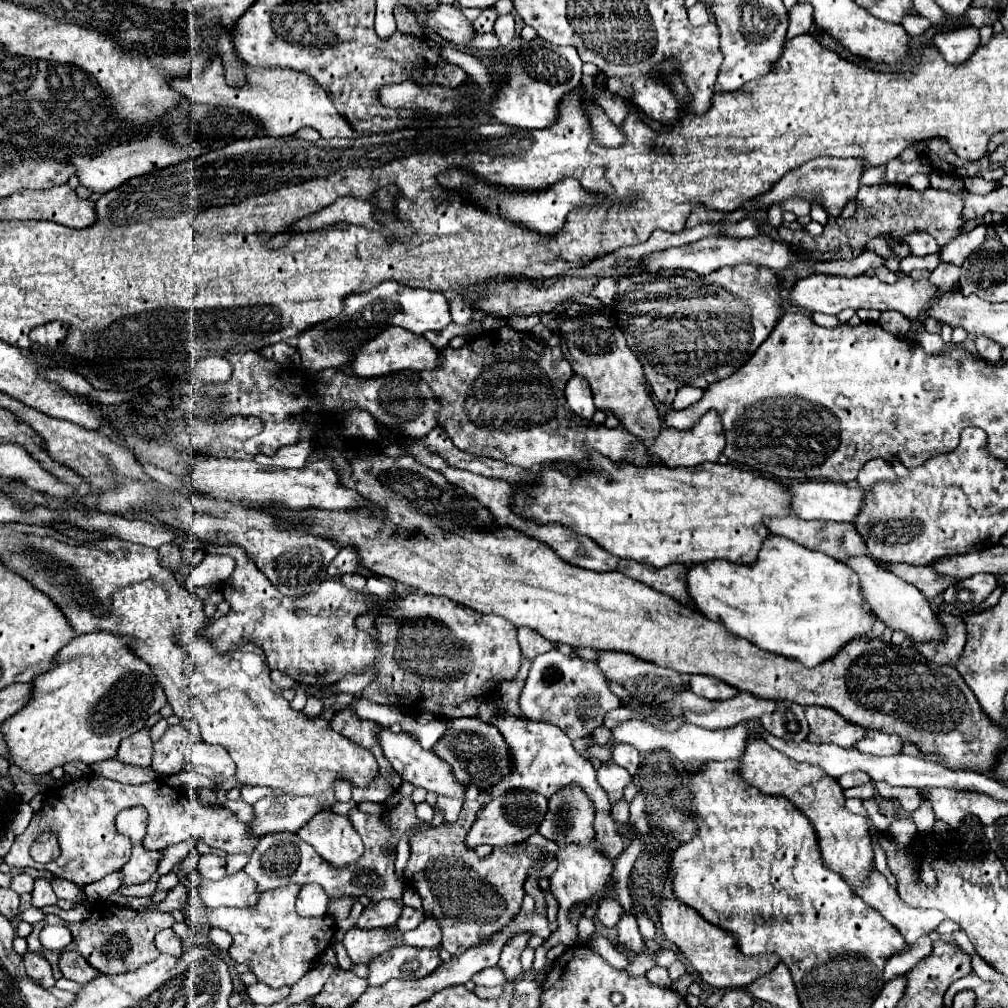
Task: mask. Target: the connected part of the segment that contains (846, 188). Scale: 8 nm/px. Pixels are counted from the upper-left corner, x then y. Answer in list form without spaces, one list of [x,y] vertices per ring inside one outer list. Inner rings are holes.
[[[829,156],[815,158],[813,162],[807,162],[805,166],[799,166],[797,170],[791,170],[789,174],[785,174],[785,178],[781,178],[781,182],[777,182],[777,186],[773,186],[767,194],[757,198],[757,202],[769,206],[793,196],[805,196],[811,202],[819,202],[829,216],[839,216],[845,204],[857,198],[863,170],[865,166],[863,166],[863,160],[859,158],[829,158]]]

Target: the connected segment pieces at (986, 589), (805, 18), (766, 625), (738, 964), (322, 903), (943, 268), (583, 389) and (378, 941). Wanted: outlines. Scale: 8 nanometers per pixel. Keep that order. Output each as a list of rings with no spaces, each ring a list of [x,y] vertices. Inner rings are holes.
[[[977,574],[967,580],[961,580],[961,588],[971,592],[969,608],[979,608],[979,604],[997,588],[997,576],[993,574]]]
[[[795,4],[791,8],[791,14],[789,14],[789,30],[787,30],[787,38],[795,38],[799,34],[807,34],[811,24],[813,24],[813,10],[809,10],[809,6],[801,6],[801,4]]]
[[[777,536],[767,538],[759,552],[759,560],[751,566],[739,566],[727,560],[709,560],[705,564],[693,566],[687,576],[687,588],[695,600],[695,606],[707,618],[721,620],[731,634],[753,642],[761,650],[797,660],[805,668],[813,668],[837,656],[845,644],[867,636],[877,620],[871,606],[861,594],[857,574],[847,564]]]
[[[659,898],[661,904],[657,906],[661,932],[663,936],[673,942],[679,952],[691,962],[691,968],[697,972],[701,982],[713,986],[713,988],[733,988],[733,986],[747,986],[753,982],[753,978],[759,978],[761,974],[767,974],[767,970],[773,970],[773,966],[779,964],[779,958],[775,954],[759,954],[759,956],[743,956],[737,946],[735,938],[731,934],[725,934],[725,930],[705,922],[697,910],[691,906],[679,902],[677,898]]]
[[[317,884],[301,886],[299,896],[297,896],[297,914],[299,916],[325,916],[327,904],[329,904],[329,898],[327,898],[325,890],[321,890],[321,886],[317,886]]]
[[[943,262],[943,264],[939,264],[939,266],[931,272],[929,280],[931,280],[935,286],[939,286],[939,290],[945,292],[945,290],[951,290],[951,288],[959,282],[959,276],[961,276],[961,266]]]
[[[573,376],[567,386],[565,386],[565,398],[567,398],[567,404],[569,408],[581,416],[583,420],[591,420],[591,416],[595,414],[595,404],[593,404],[593,396],[591,396],[591,390],[589,390],[589,384],[585,382],[585,378],[581,376]]]
[[[351,928],[345,934],[343,946],[353,960],[353,964],[367,964],[371,962],[377,954],[383,954],[385,950],[393,948],[389,946],[389,940],[385,938],[383,930],[373,928],[373,930],[361,930],[361,928]]]

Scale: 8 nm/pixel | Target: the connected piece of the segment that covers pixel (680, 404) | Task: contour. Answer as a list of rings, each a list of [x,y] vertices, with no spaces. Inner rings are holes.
[[[691,386],[679,388],[677,394],[675,394],[675,400],[673,400],[673,408],[675,410],[683,410],[685,406],[691,406],[693,402],[697,402],[701,398],[701,394],[703,394],[703,390],[695,388],[695,386],[693,388]]]

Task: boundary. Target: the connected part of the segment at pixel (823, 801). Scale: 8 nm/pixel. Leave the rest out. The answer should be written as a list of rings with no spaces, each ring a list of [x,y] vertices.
[[[749,738],[749,742],[745,744],[745,752],[739,758],[739,774],[747,784],[755,786],[763,794],[787,798],[793,806],[801,808],[815,828],[825,866],[841,874],[841,878],[851,888],[861,886],[861,882],[873,868],[873,846],[869,826],[863,816],[851,814],[843,806],[843,788],[837,784],[837,780],[827,776],[823,770],[817,770],[817,766],[805,766],[801,762],[791,760],[783,752],[771,748],[761,738]]]

